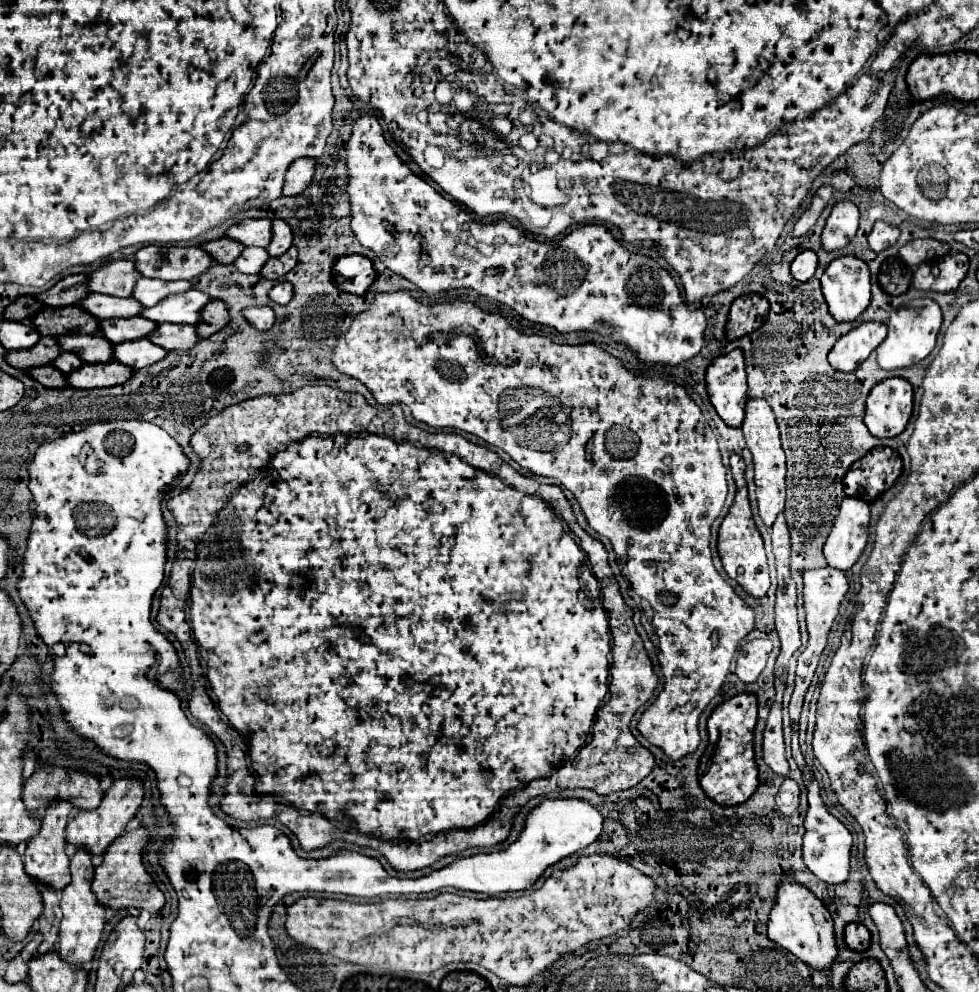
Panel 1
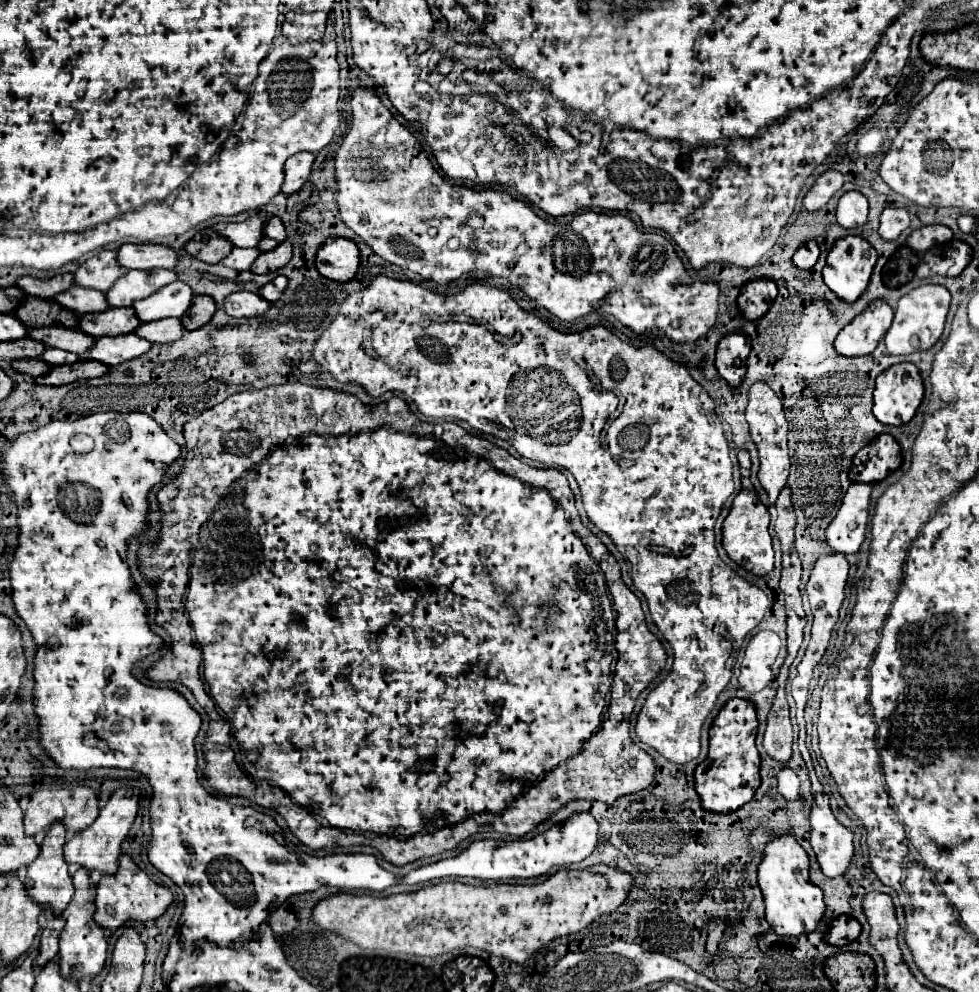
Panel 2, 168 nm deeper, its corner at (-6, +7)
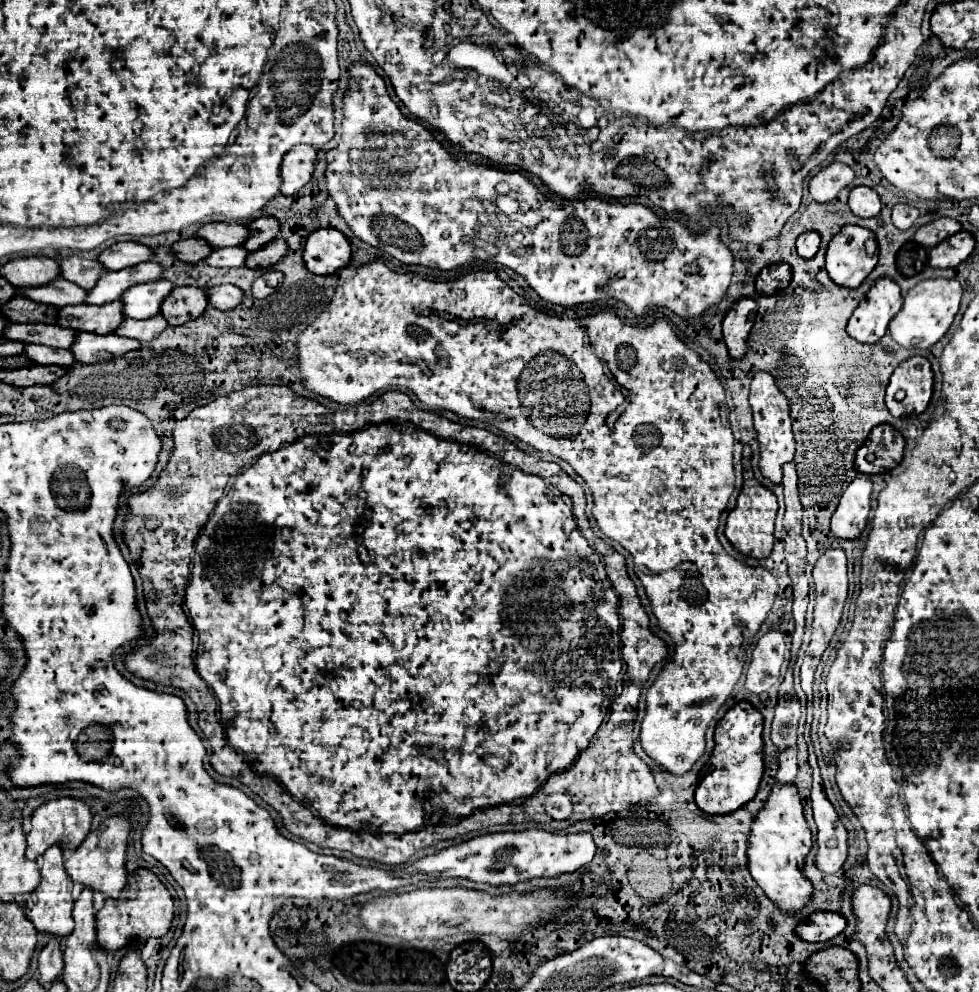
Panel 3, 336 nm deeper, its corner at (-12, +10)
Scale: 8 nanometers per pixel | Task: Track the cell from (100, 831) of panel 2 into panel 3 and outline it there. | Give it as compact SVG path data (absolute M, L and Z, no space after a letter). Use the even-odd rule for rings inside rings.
M114 815L108 817L106 823L102 823L96 831L92 831L80 849L76 853L70 853L64 861L64 869L68 871L68 877L74 883L82 883L84 887L90 887L92 891L100 891L106 895L106 899L118 899L120 891L126 885L126 839L130 833L130 815Z

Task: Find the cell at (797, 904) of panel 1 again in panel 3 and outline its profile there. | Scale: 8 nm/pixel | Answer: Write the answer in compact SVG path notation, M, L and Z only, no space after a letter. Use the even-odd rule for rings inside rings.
M774 783L764 807L756 813L756 819L748 837L748 871L762 891L780 905L780 909L792 913L802 909L812 895L812 885L806 881L802 867L804 857L812 847L810 829L804 819L802 797L794 783Z

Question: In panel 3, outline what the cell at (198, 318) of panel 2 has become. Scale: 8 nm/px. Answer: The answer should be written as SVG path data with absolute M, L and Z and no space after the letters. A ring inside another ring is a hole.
M174 287L172 293L162 301L160 313L170 325L184 325L206 309L208 299L198 287Z

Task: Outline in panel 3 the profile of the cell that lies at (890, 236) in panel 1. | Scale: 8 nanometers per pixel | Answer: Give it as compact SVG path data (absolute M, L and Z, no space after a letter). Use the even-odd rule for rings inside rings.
M900 203L900 205L894 205L892 209L892 223L898 227L898 229L908 229L912 227L912 223L918 219L918 209L914 205L906 205L906 203Z

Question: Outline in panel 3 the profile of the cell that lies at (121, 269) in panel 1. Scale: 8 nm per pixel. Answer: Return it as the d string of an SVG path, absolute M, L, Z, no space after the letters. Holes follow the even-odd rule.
M78 255L66 257L60 261L60 275L82 289L92 289L96 285L96 277L104 273L104 267L98 261L88 261Z

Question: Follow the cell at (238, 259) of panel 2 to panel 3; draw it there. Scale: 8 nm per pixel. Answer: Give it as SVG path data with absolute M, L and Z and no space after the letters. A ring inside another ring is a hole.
M224 247L224 249L212 249L212 253L204 259L210 267L242 267L248 251L244 247Z

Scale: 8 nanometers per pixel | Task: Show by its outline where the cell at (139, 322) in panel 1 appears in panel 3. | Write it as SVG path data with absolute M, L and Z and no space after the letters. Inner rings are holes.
M120 301L104 303L104 305L68 305L58 311L56 323L60 327L68 327L74 331L88 331L96 335L108 335L112 333L120 323L124 321L124 315L120 313Z

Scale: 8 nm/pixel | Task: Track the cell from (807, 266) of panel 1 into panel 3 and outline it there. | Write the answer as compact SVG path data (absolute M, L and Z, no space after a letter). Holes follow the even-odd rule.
M808 231L808 233L802 233L796 241L796 247L798 247L798 255L804 257L804 259L810 259L816 255L818 247L820 247L820 235L816 231Z

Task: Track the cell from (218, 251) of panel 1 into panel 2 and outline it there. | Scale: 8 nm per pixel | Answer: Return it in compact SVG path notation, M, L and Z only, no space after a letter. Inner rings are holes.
M204 228L200 230L188 244L186 250L196 256L202 262L208 264L218 264L222 262L230 252L232 252L232 242L226 240L224 236L220 236L218 232L214 232L212 228Z

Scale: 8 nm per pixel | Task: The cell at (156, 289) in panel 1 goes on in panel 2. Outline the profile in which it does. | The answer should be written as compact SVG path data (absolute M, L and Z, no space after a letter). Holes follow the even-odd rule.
M128 270L114 288L106 294L112 306L132 306L136 300L144 300L146 296L152 296L160 288L164 288L170 282L176 282L178 276L172 270Z

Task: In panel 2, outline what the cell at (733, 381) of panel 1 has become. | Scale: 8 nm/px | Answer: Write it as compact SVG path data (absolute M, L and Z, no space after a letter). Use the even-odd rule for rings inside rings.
M728 334L720 340L716 350L718 374L728 386L738 388L746 376L746 358L750 354L750 338L744 334Z

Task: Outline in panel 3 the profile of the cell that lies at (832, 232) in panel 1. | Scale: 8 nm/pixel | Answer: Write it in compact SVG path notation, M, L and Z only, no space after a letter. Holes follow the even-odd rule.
M860 185L860 187L854 187L850 191L850 199L848 199L848 205L852 209L854 215L858 217L876 217L882 209L882 203L880 203L880 197L874 189L866 187L866 185Z

